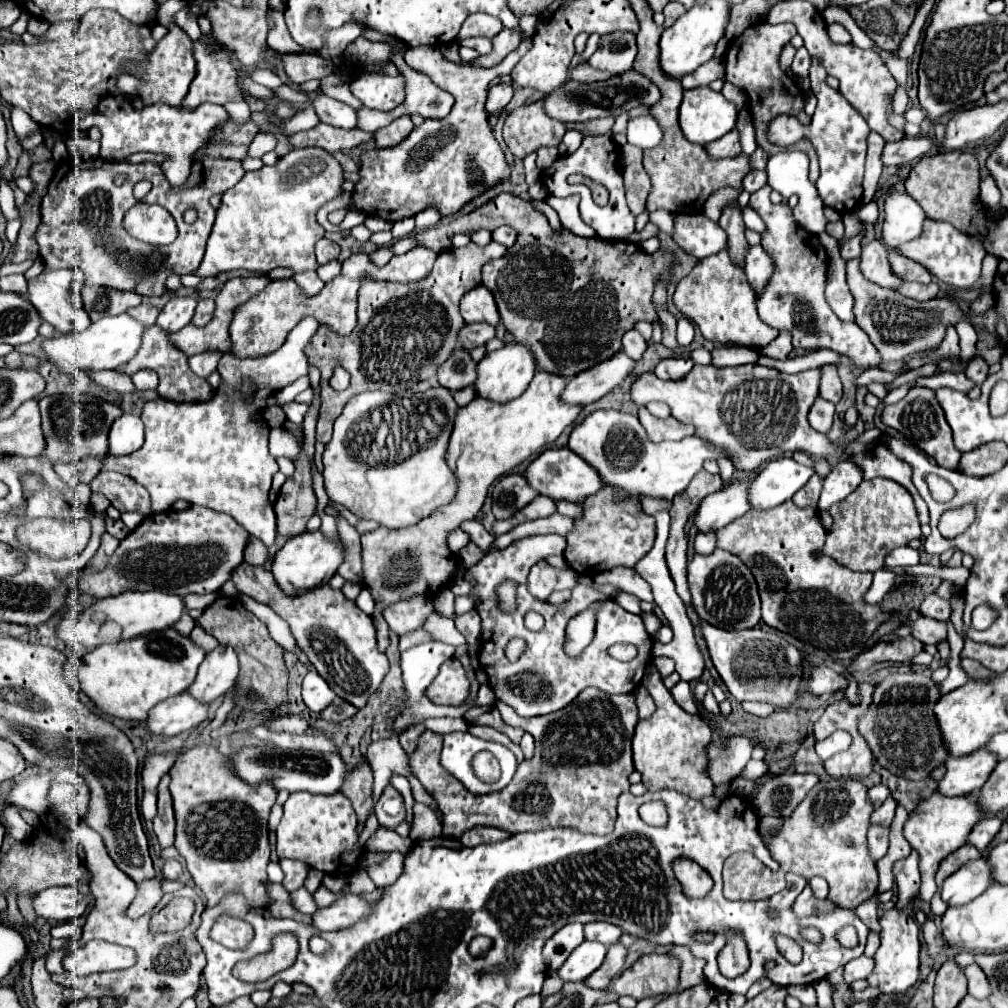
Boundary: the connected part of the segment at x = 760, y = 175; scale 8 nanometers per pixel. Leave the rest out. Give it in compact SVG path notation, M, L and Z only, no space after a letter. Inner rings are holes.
M750 171L742 181L742 187L748 193L754 193L764 185L766 185L766 171Z

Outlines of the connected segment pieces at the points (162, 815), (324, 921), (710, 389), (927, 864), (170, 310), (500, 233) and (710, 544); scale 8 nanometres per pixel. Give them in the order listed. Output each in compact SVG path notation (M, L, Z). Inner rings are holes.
M164 775L158 785L158 815L154 819L154 833L162 849L174 843L174 827L176 827L168 783L170 783L170 775Z
M344 893L330 907L322 907L312 915L312 927L318 931L338 931L366 917L370 909L372 909L372 903L360 899L358 895Z
M758 363L724 369L716 369L714 365L694 365L692 371L678 381L662 381L654 373L642 373L632 383L630 393L636 405L646 405L648 401L666 403L678 421L696 427L698 437L726 449L738 471L756 471L764 463L794 451L804 451L812 457L826 457L832 465L838 461L854 461L862 465L864 479L884 477L906 487L912 493L920 523L928 523L928 507L912 483L910 465L890 453L884 443L870 443L864 451L864 443L852 441L846 443L842 455L836 455L840 445L828 441L826 435L810 427L806 415L818 397L818 381L820 369L784 375Z
M938 793L930 795L928 799L920 801L912 813L908 813L908 821L904 823L904 837L910 847L918 853L920 871L922 871L922 885L920 885L920 899L930 903L934 893L938 891L934 883L934 873L938 863L950 855L952 851L966 845L966 837L970 829L982 819L982 811L978 809L978 801L974 795L968 797L942 797Z
M192 297L170 299L164 305L164 309L160 311L156 325L166 333L174 333L192 321L194 309L196 309L196 299L192 299Z
M507 225L500 226L492 232L492 239L506 247L511 247L516 237L516 231Z
M698 533L694 539L694 551L698 555L708 555L716 549L716 535L714 533Z

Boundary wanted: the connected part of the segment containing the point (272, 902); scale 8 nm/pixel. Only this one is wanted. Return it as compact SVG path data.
M268 881L268 883L266 883L266 891L268 891L268 905L266 905L266 909L268 909L274 917L310 923L310 915L302 915L302 913L298 913L298 911L290 905L290 895L288 895L288 891L286 891L282 885Z

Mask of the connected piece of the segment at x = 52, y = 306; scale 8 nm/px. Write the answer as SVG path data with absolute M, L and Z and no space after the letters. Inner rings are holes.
M60 269L28 281L28 301L58 333L80 331L90 325L90 317L80 305L80 297L76 297L74 303L72 279L74 271Z

